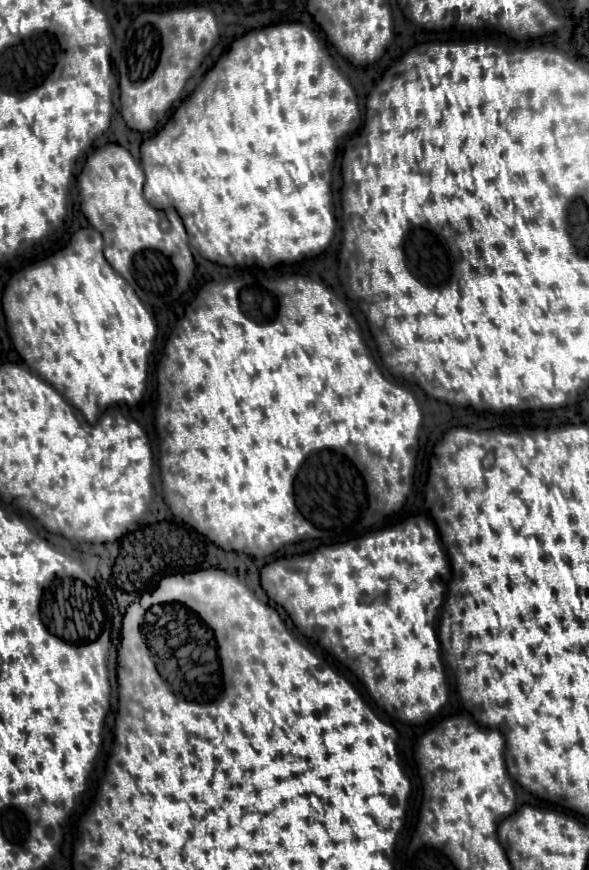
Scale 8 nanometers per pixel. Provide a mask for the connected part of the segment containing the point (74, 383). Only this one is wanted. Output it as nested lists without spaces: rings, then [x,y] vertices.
[[[93,226],[89,228],[81,228],[77,230],[71,240],[58,249],[57,252],[47,256],[45,260],[39,260],[37,264],[31,264],[23,270],[19,270],[17,274],[11,276],[11,280],[7,282],[5,286],[5,292],[3,292],[3,298],[1,298],[1,304],[3,304],[3,312],[5,312],[5,318],[7,318],[7,328],[9,328],[9,334],[11,334],[11,340],[13,340],[13,346],[15,350],[19,352],[19,356],[27,362],[27,366],[37,374],[37,376],[43,376],[43,380],[47,380],[61,396],[65,396],[67,402],[71,402],[77,410],[83,412],[83,416],[87,418],[87,422],[96,422],[101,410],[113,406],[113,404],[137,404],[145,392],[145,378],[147,378],[148,360],[151,355],[151,351],[154,345],[154,341],[157,334],[157,325],[153,314],[150,309],[139,300],[139,296],[135,294],[135,290],[127,284],[127,280],[123,280],[123,276],[119,272],[115,272],[111,268],[111,264],[105,260],[103,256],[103,238],[101,238],[101,232],[97,232]]]

